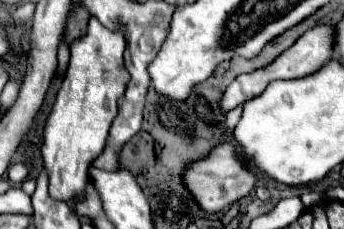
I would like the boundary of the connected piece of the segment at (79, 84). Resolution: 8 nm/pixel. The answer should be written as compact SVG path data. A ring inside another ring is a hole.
M97 17L89 19L87 35L71 47L71 61L47 119L41 155L49 171L49 195L59 201L77 201L87 185L87 169L103 151L107 131L117 115L117 99L123 95L127 71L123 71L125 39L121 31L107 31Z

